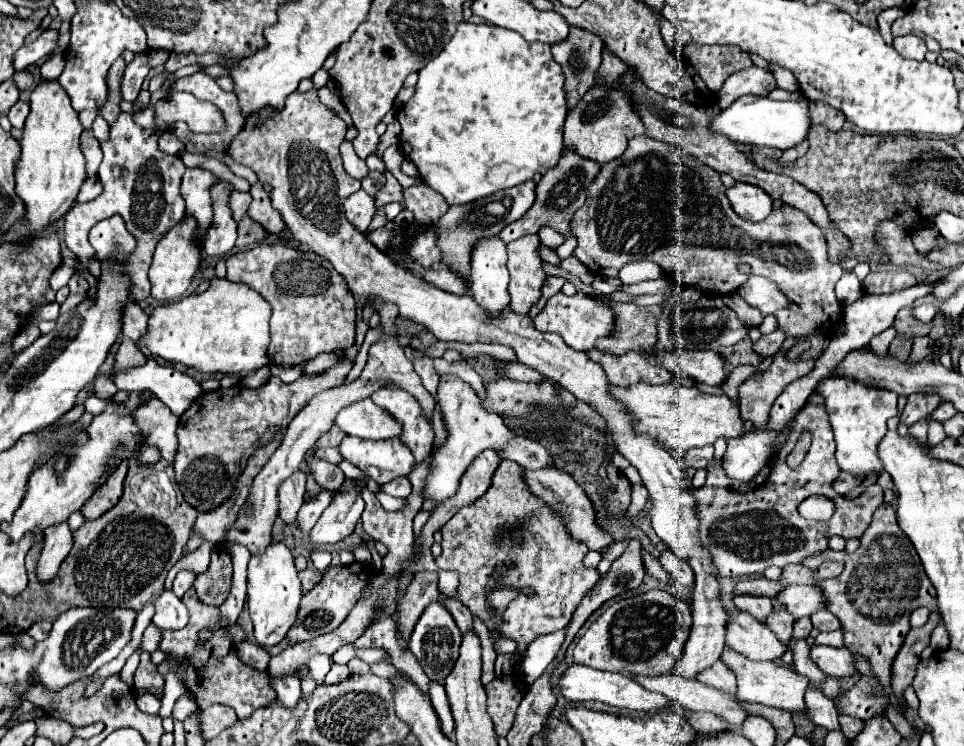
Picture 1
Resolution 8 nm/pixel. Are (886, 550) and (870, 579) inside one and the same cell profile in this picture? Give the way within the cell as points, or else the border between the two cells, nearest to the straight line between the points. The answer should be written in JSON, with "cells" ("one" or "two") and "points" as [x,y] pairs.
{"cells":"one","points":[[882,565]]}

